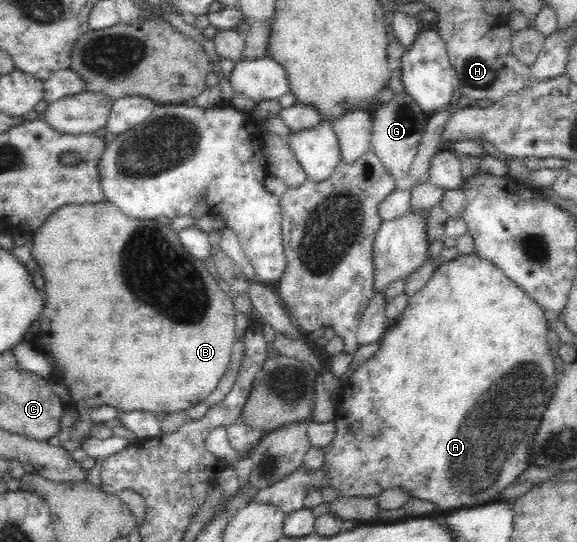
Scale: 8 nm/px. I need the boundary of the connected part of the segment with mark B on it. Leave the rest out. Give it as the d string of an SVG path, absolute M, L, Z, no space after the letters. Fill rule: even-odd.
M110 201L99 202L96 204L66 204L52 212L46 222L31 232L32 250L31 256L37 263L41 273L44 272L46 280L46 308L44 314L40 316L40 329L36 334L32 344L40 353L46 356L52 365L52 379L56 383L64 384L67 387L71 401L65 405L66 410L73 408L78 412L79 420L74 424L70 431L61 430L58 434L60 447L68 451L74 451L90 436L90 417L92 409L103 405L108 405L117 409L119 413L132 411L145 411L159 416L178 413L181 410L188 411L195 405L202 403L216 389L220 380L230 366L230 354L232 354L232 344L236 336L234 335L234 322L238 320L236 309L234 309L233 297L226 295L219 287L217 279L214 279L212 272L208 271L207 263L193 257L179 241L178 233L166 224L162 219L134 219L120 210ZM112 306L142 306L142 308L112 308Z

